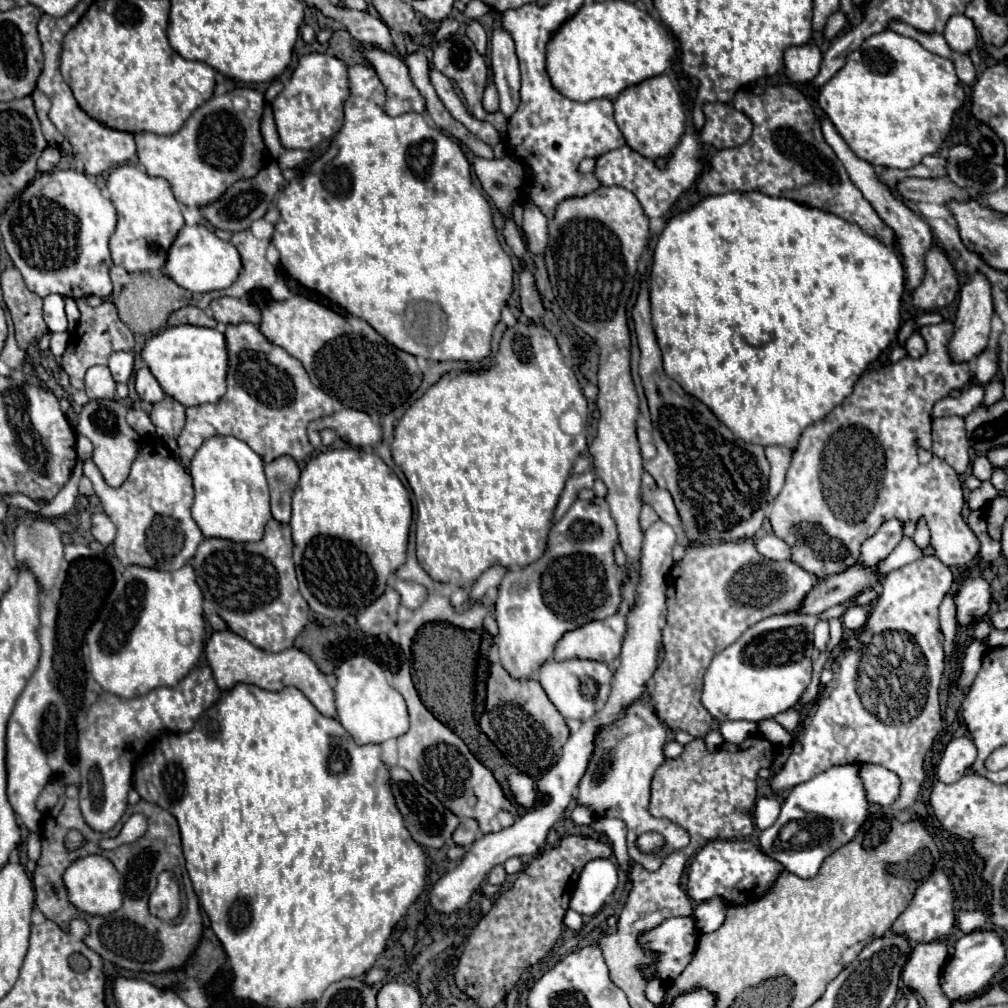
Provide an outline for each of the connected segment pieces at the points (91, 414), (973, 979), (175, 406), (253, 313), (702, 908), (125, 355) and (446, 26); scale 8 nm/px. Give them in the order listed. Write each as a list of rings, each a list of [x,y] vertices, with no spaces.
[[[90,400],[86,406],[82,406],[76,430],[86,438],[90,438],[90,442],[94,444],[92,460],[102,472],[106,484],[118,488],[130,472],[130,466],[138,452],[138,440],[140,440],[140,436],[126,422],[126,406],[118,400]]]
[[[976,930],[976,932],[964,934],[956,942],[956,950],[950,956],[950,960],[942,972],[940,986],[950,1000],[978,992],[982,986],[986,986],[990,982],[990,978],[998,972],[998,968],[1004,962],[1006,962],[1006,948],[1002,944],[1002,936],[996,930]]]
[[[166,396],[162,402],[154,404],[150,420],[156,426],[156,434],[166,442],[166,446],[170,450],[176,450],[176,438],[180,436],[186,422],[184,406],[178,400]]]
[[[218,298],[212,300],[210,304],[212,316],[220,324],[240,324],[240,322],[250,322],[250,324],[260,324],[260,312],[252,304],[244,304],[238,298]]]
[[[712,898],[708,902],[702,902],[694,908],[694,922],[700,932],[714,932],[722,926],[726,918],[726,902],[720,898]]]
[[[114,352],[108,360],[108,368],[116,382],[128,382],[134,370],[134,354],[132,352]]]
[[[448,17],[440,23],[438,30],[435,33],[435,38],[437,42],[444,40],[444,38],[448,38],[448,36],[452,36],[452,34],[456,34],[459,30],[460,23],[452,18]]]

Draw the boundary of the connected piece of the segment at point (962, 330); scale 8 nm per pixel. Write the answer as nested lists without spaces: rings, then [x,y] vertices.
[[[974,272],[968,276],[968,282],[960,290],[960,304],[956,312],[956,332],[950,342],[950,356],[954,362],[970,362],[988,346],[990,336],[990,318],[994,314],[990,282],[982,272]]]

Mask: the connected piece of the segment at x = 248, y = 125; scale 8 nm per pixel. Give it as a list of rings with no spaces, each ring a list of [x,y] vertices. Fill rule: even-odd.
[[[236,88],[224,96],[212,96],[194,110],[176,134],[136,134],[138,158],[148,176],[160,176],[170,182],[178,202],[192,208],[204,208],[204,204],[218,200],[236,180],[248,180],[266,166],[266,146],[260,134],[262,108],[264,96],[254,88]],[[236,98],[246,100],[246,108],[240,108],[240,112],[234,108]]]

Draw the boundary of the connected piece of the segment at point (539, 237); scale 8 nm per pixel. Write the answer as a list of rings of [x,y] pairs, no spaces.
[[[526,200],[526,204],[524,204],[522,230],[526,234],[532,256],[544,254],[544,250],[548,246],[548,220],[530,200]]]

